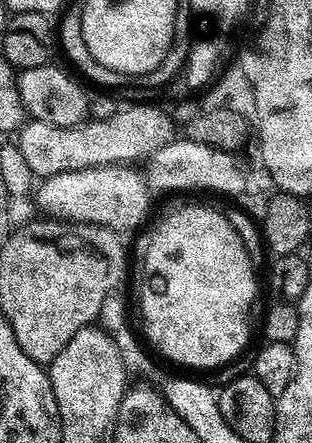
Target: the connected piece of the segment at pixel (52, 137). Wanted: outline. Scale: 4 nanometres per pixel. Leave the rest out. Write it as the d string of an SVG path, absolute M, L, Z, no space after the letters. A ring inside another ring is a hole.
M135 104L132 106L132 108L125 108L125 106L120 107L118 109L118 112L113 114L111 118L105 118L104 120L94 120L91 118L84 123L78 124L78 126L75 128L62 128L61 126L46 124L45 122L41 122L40 120L28 119L17 133L17 143L19 149L21 150L21 155L25 157L25 159L29 162L29 167L33 169L33 174L37 178L46 178L48 176L56 176L57 174L61 174L62 172L72 172L73 170L77 170L78 168L102 168L104 164L126 165L128 162L135 162L131 160L140 160L140 162L146 161L157 150L161 150L161 146L170 144L172 140L176 139L177 132L175 132L175 130L177 130L177 124L174 120L172 120L172 117L168 115L166 111L165 113L163 113L161 109L154 108L154 106L151 104Z

